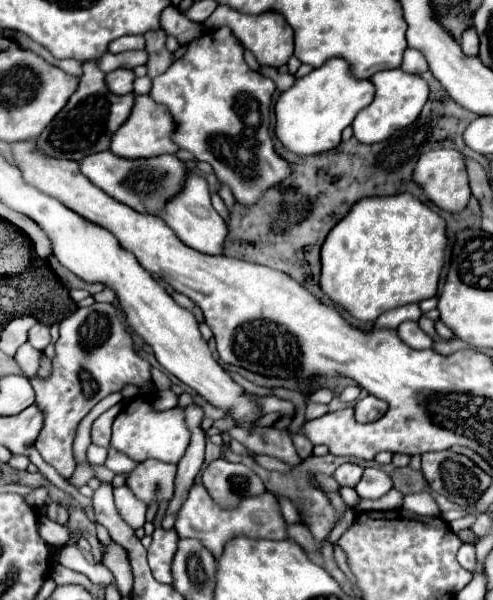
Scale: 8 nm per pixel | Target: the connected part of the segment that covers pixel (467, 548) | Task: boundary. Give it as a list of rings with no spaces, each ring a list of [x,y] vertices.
[[[464,544],[464,546],[458,550],[458,562],[460,562],[460,566],[466,568],[468,572],[474,572],[474,568],[476,568],[476,552],[474,552],[474,546]]]

